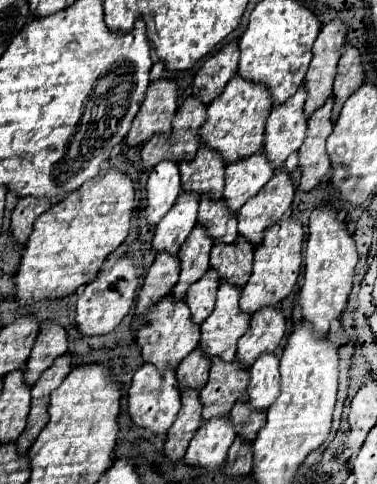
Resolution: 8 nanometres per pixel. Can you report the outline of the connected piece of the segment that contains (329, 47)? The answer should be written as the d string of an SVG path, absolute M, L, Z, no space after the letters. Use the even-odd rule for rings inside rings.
M332 19L322 25L318 39L314 41L314 47L312 47L314 59L304 79L308 87L308 99L304 105L306 117L310 117L312 111L316 111L332 95L336 63L340 59L346 33L348 33L346 23L340 19Z

